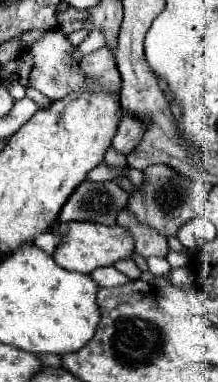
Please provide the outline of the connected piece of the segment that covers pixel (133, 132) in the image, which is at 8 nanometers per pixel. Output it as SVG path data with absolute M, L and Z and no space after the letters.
M121 112L121 120L119 120L119 130L113 138L113 148L121 154L129 154L137 148L137 144L141 142L141 136L145 134L147 124L141 124L141 120L137 120L137 116L133 116L131 112Z

